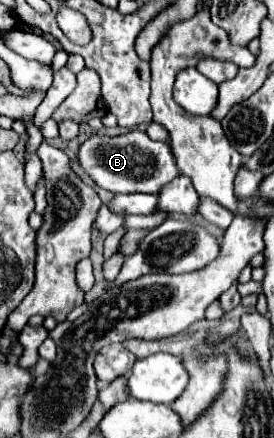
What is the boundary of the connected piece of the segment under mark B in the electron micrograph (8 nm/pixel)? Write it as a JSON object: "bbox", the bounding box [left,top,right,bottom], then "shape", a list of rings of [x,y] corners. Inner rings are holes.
{"bbox":[78,129,178,193],"shape":[[[132,129],[122,135],[92,135],[78,149],[78,161],[84,173],[110,193],[158,193],[178,175],[176,161],[168,145],[152,141],[144,131]]]}

